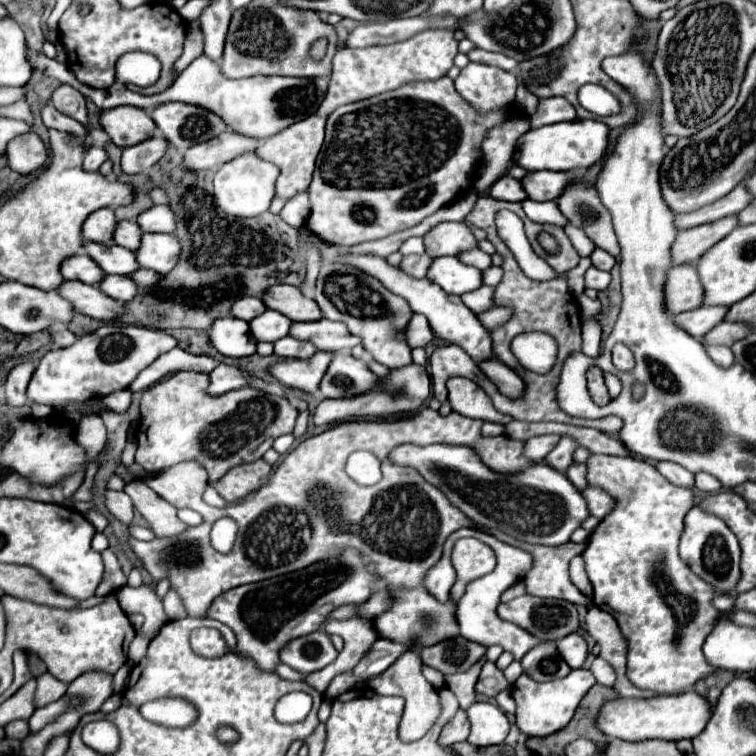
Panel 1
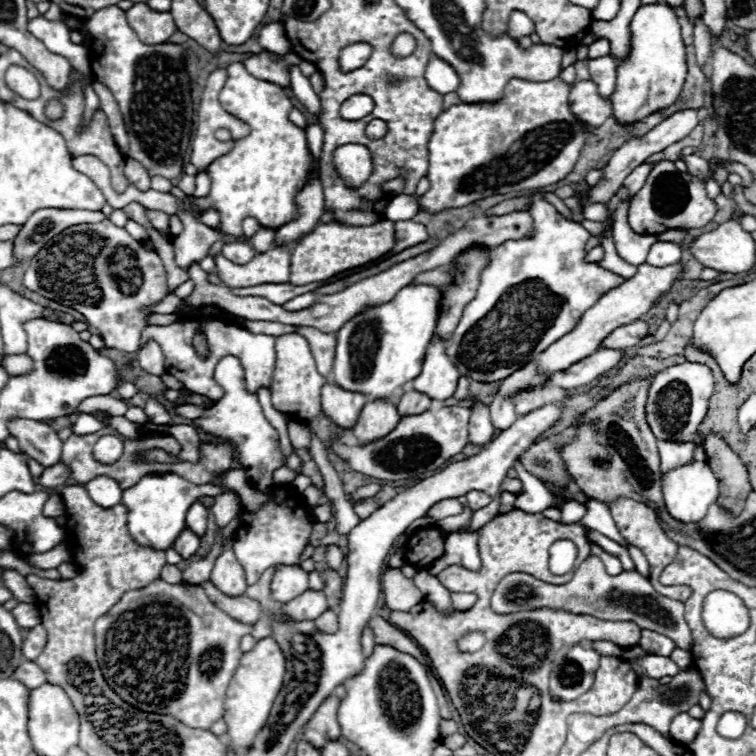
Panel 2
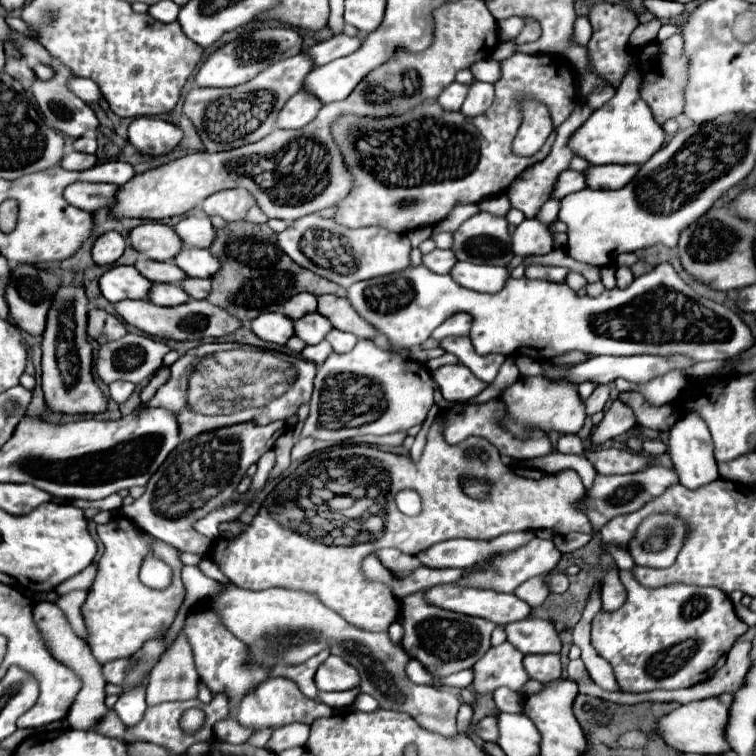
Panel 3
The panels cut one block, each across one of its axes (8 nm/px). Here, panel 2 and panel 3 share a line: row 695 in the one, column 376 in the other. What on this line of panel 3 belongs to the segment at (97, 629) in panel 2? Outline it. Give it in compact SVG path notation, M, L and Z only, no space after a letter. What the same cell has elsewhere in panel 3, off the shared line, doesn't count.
M514 54L502 62L504 76L494 84L496 98L494 104L480 116L468 118L464 114L454 114L442 110L442 106L434 102L422 102L414 106L414 110L402 116L386 116L386 118L370 118L370 116L340 116L332 122L334 142L342 150L342 158L346 168L354 178L354 186L350 196L336 204L336 214L332 216L334 222L348 226L348 228L364 228L364 226L382 226L390 232L410 232L420 228L420 224L434 226L448 216L456 202L462 204L478 204L478 200L486 196L496 196L506 192L510 182L528 166L540 162L550 152L556 132L552 132L546 144L530 158L518 158L512 154L510 146L520 128L522 114L516 104L516 96L536 96L540 98L552 114L554 126L560 126L568 114L572 112L574 98L576 98L576 84L574 84L574 70L568 58L560 54Z

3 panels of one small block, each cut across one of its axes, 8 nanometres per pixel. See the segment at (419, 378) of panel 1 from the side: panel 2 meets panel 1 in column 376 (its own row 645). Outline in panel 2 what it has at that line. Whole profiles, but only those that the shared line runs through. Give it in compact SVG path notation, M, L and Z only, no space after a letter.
M374 616L368 624L374 632L374 640L376 644L388 644L388 646L394 646L406 654L412 654L414 658L418 658L422 664L426 664L426 656L422 654L422 650L418 648L418 644L408 636L404 634L402 630L398 630L396 626L392 626L390 622L386 622L382 616Z

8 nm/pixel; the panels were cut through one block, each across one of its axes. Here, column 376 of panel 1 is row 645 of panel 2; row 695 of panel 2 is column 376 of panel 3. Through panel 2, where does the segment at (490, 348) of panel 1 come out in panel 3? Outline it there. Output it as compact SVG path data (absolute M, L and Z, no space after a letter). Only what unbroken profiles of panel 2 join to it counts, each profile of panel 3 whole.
M308 214L294 220L290 228L278 234L278 244L294 262L306 266L306 270L312 270L322 278L328 278L330 282L336 282L342 288L348 288L360 280L396 274L398 270L412 266L410 240L406 234L394 234L380 226L350 230L318 214Z

